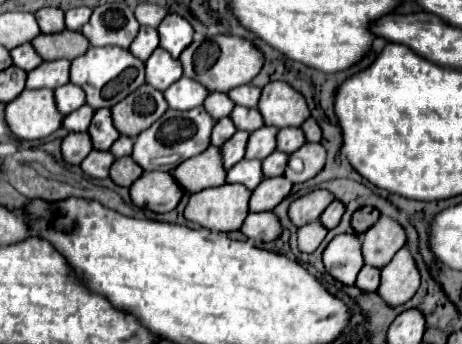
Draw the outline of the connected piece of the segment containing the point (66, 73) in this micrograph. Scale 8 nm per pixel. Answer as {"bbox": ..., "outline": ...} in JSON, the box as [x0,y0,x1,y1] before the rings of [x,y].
{"bbox":[26,60,70,88],"outline":[[[54,60],[54,62],[44,62],[32,72],[28,72],[26,88],[58,88],[68,82],[70,82],[70,62]]]}

